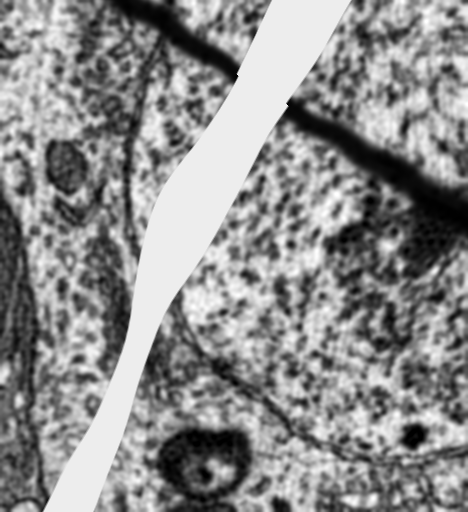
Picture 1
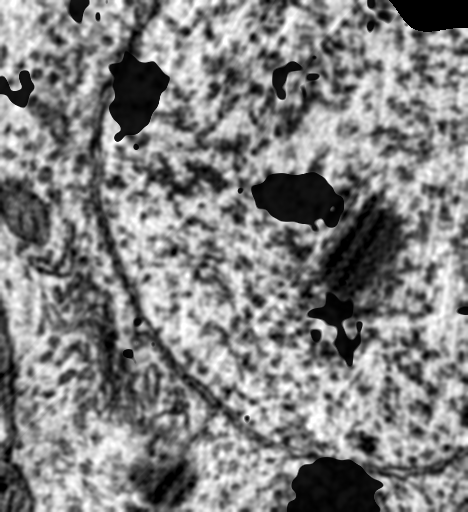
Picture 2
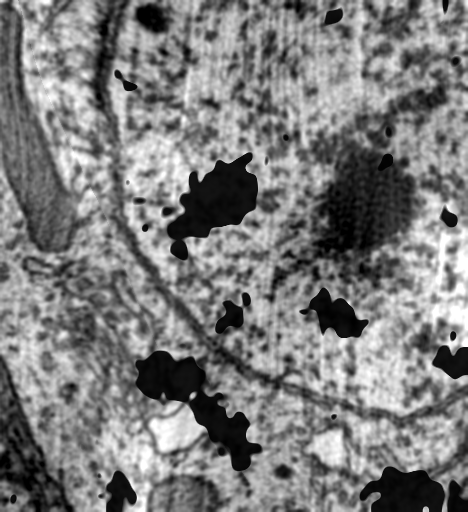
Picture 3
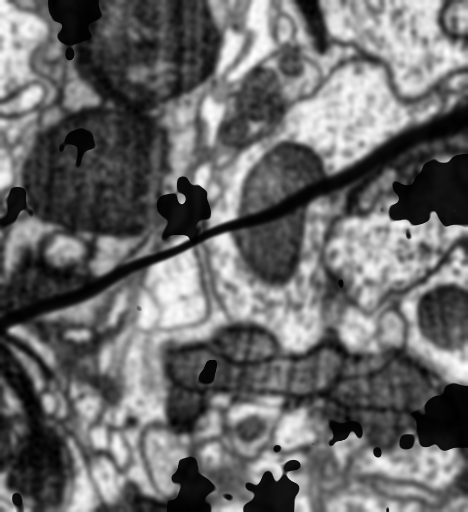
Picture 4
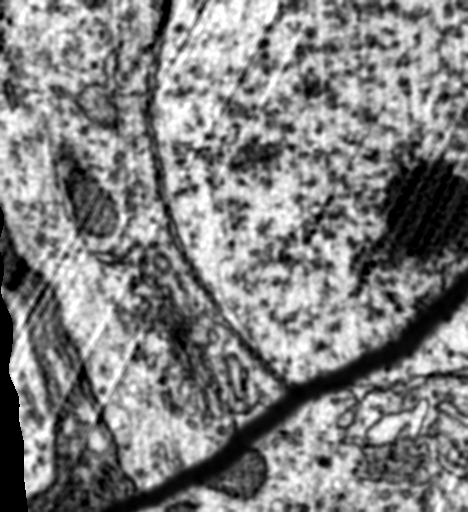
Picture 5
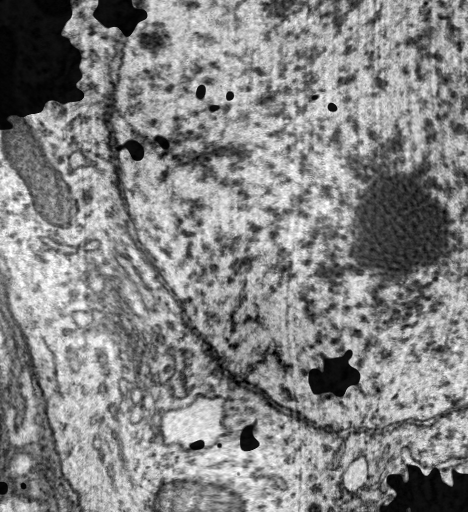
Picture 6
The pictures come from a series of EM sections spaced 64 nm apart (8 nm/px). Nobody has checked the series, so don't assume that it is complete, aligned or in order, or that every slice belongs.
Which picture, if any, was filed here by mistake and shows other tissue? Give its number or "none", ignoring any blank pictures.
4

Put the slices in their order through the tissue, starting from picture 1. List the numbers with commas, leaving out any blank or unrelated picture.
1, 2, 5, 6, 3

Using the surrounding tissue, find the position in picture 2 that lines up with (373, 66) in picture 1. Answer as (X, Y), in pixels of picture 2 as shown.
(338, 44)

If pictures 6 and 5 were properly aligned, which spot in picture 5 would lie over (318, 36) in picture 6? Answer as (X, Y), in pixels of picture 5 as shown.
(335, 34)

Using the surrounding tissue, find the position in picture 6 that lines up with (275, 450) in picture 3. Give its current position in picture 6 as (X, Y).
(312, 489)

